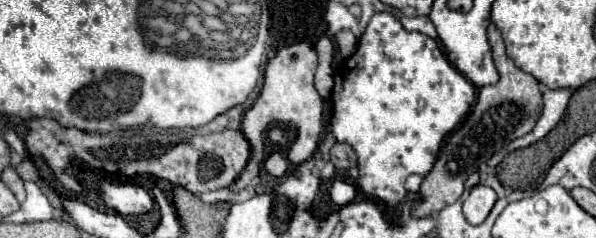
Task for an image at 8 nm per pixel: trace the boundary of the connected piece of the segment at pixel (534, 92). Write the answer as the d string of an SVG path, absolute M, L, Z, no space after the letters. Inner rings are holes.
M494 24L488 26L488 42L492 46L492 56L494 56L494 64L500 74L500 80L496 84L482 86L478 90L478 98L472 114L466 118L466 122L458 130L450 134L448 142L442 146L434 162L434 168L424 176L424 182L418 190L420 200L416 200L416 204L410 206L412 218L424 218L424 216L436 214L444 206L454 204L462 196L464 182L468 180L468 176L476 172L480 164L484 164L502 146L506 146L514 138L528 134L532 126L536 124L536 118L540 118L542 92L538 90L536 78L516 68L516 64L506 56L502 34Z

